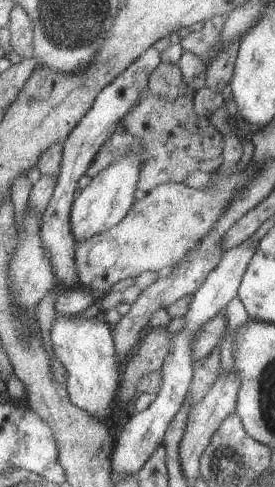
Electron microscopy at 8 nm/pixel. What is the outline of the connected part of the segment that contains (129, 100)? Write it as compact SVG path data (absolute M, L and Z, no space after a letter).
M151 47L146 50L143 56L137 58L127 70L124 70L115 80L111 81L111 84L99 92L91 108L83 115L79 124L73 128L64 142L53 198L41 215L41 240L49 254L49 260L51 260L53 272L55 272L55 280L60 287L69 288L69 290L71 288L82 289L79 276L77 276L77 264L75 264L75 238L73 238L71 222L69 222L69 212L71 212L71 206L79 191L77 181L83 174L86 174L87 167L93 162L105 141L115 132L117 124L123 120L125 114L131 112L131 108L141 100L148 90L149 76L157 70L161 61L160 52L157 49Z

